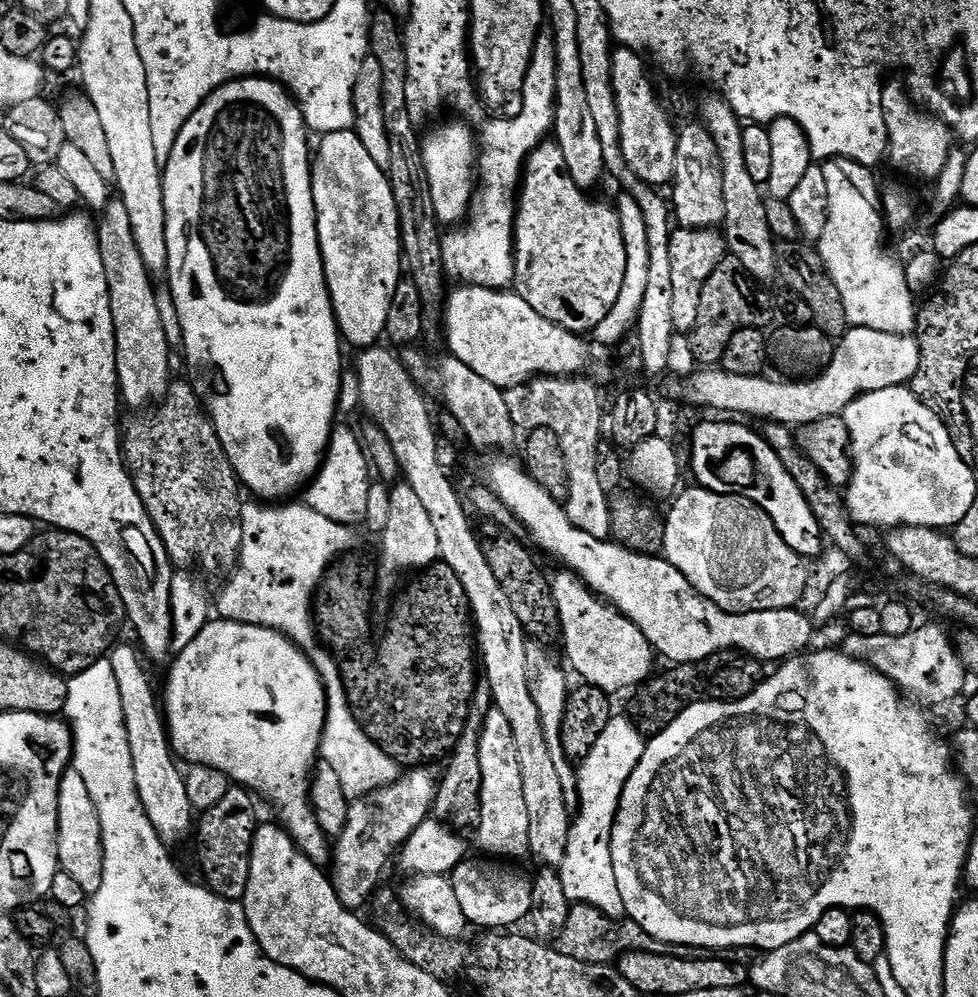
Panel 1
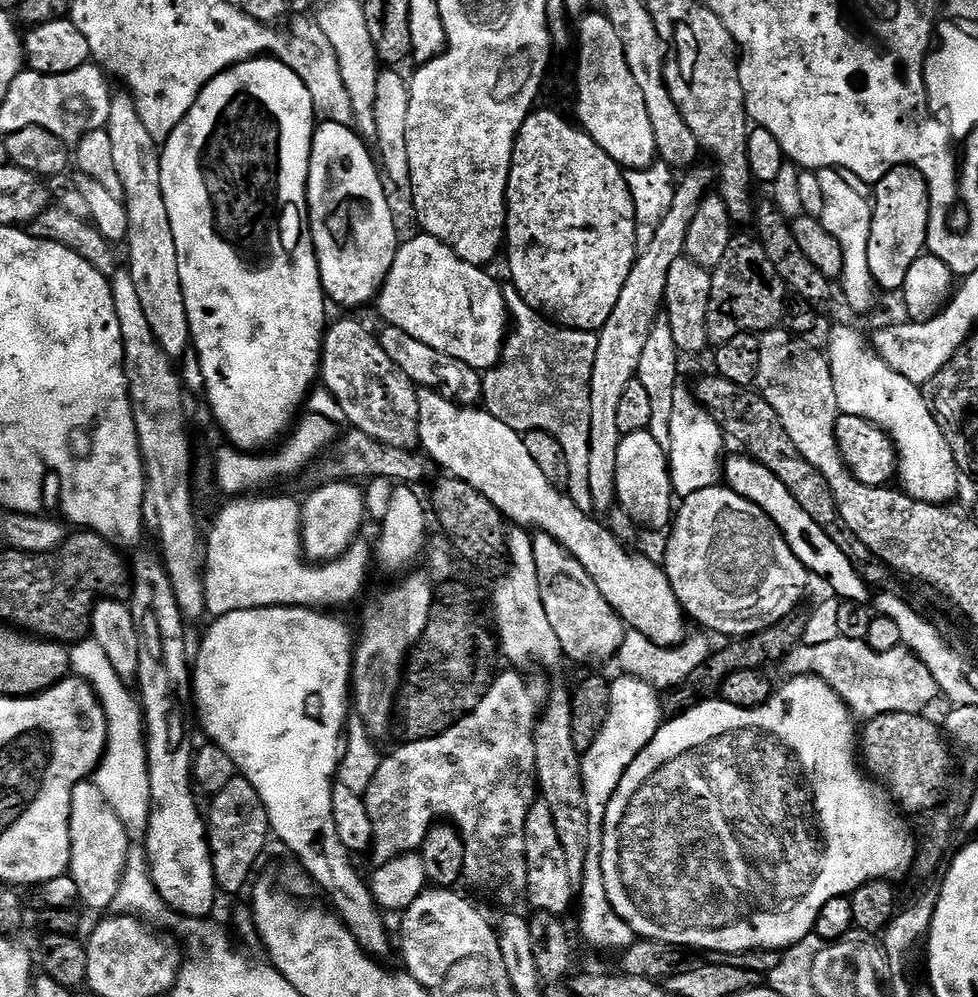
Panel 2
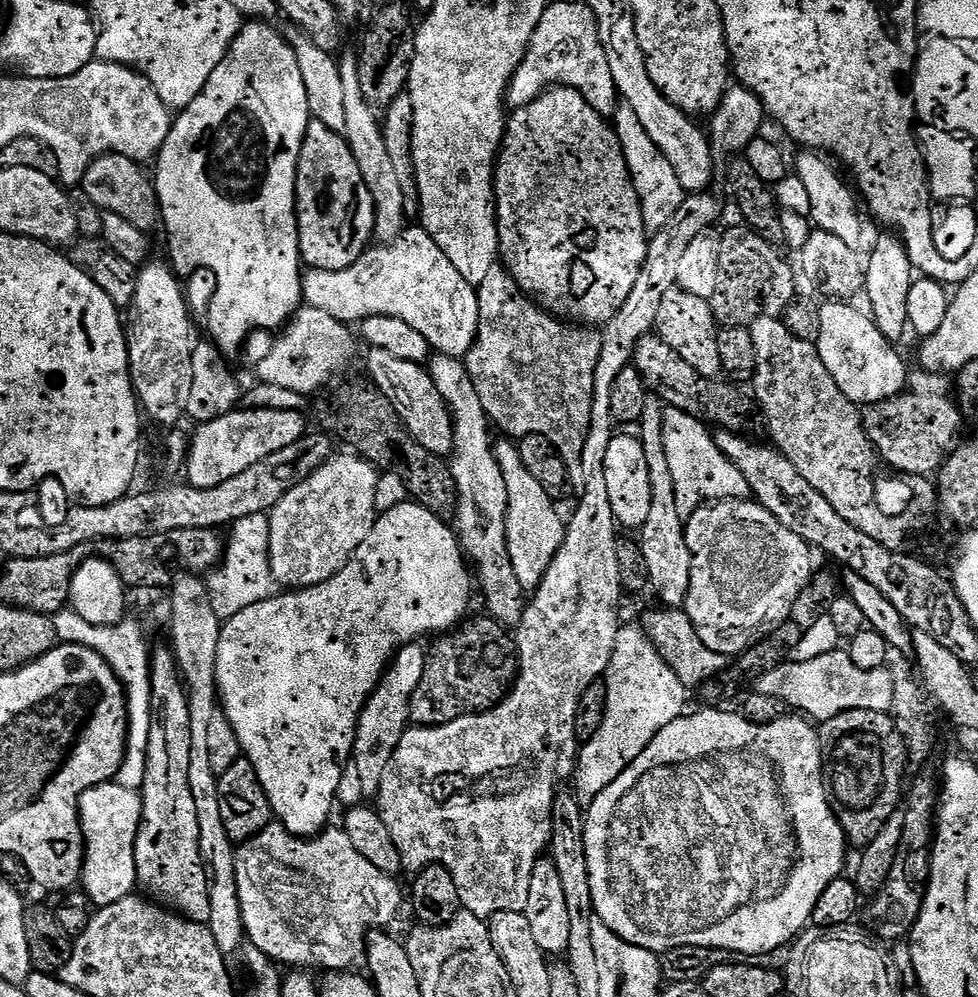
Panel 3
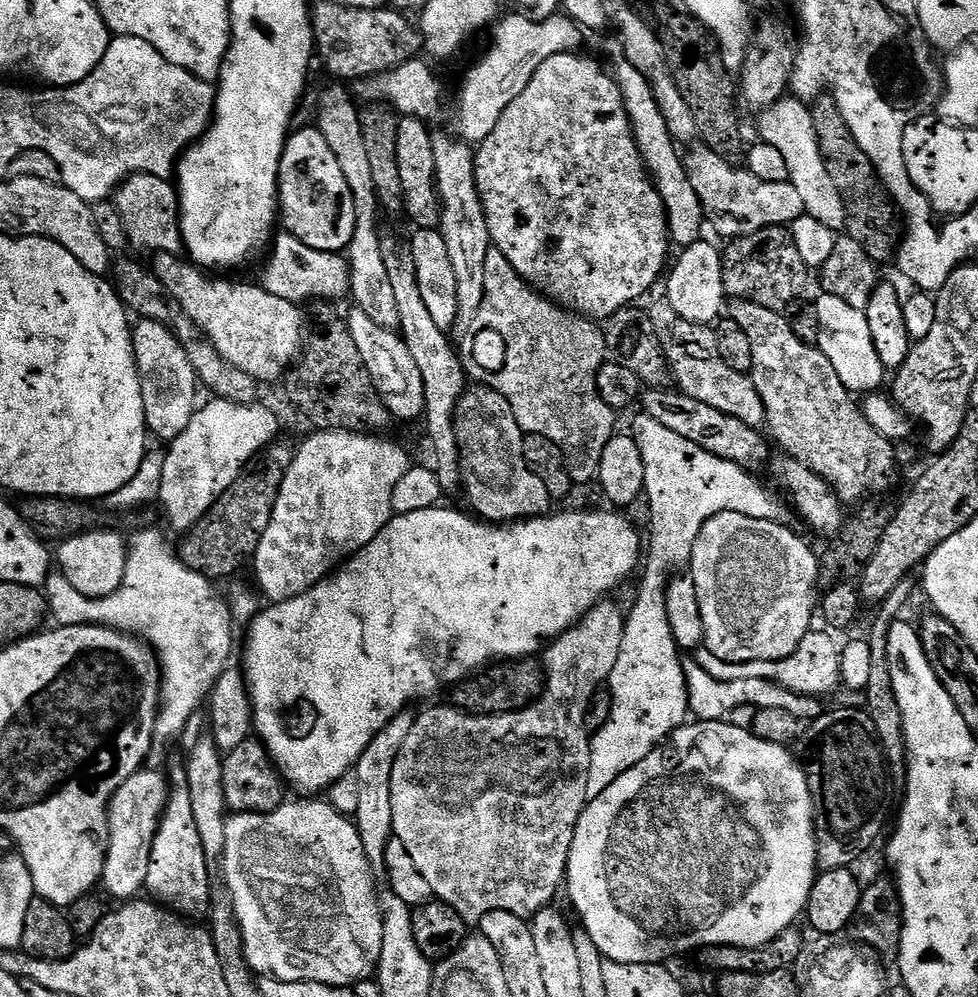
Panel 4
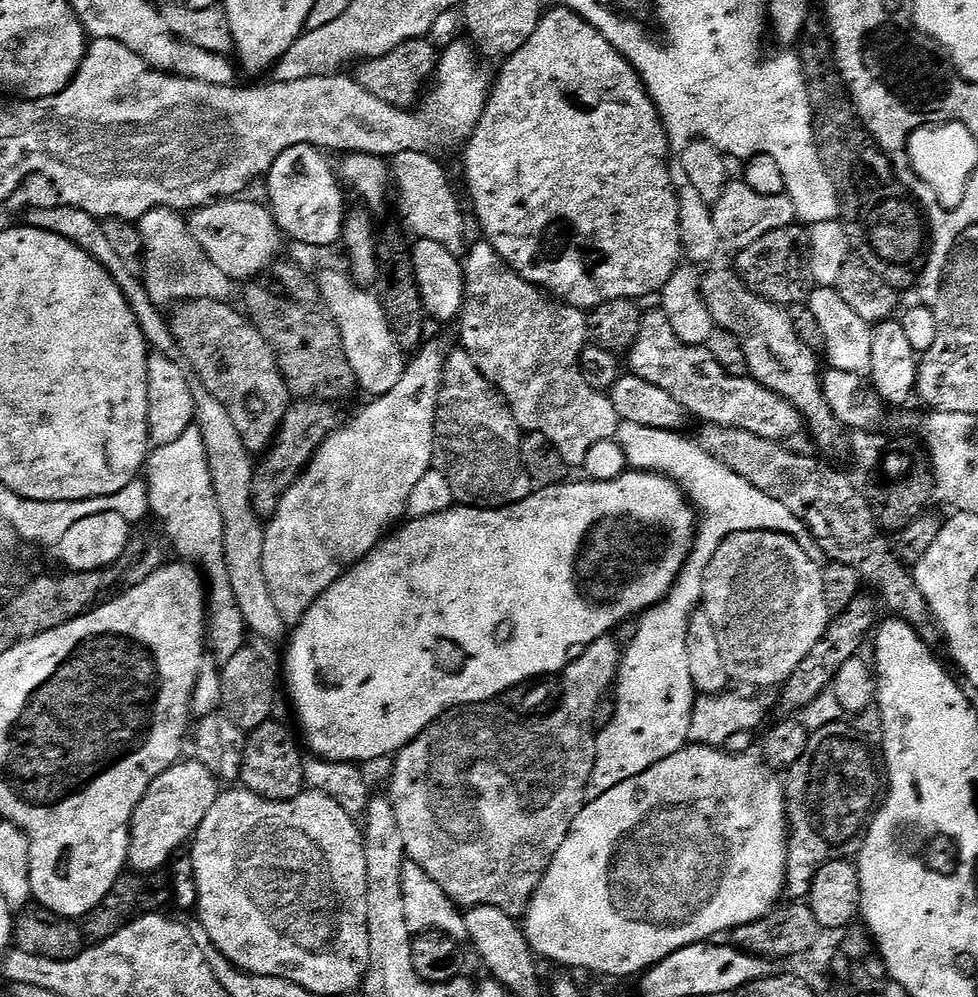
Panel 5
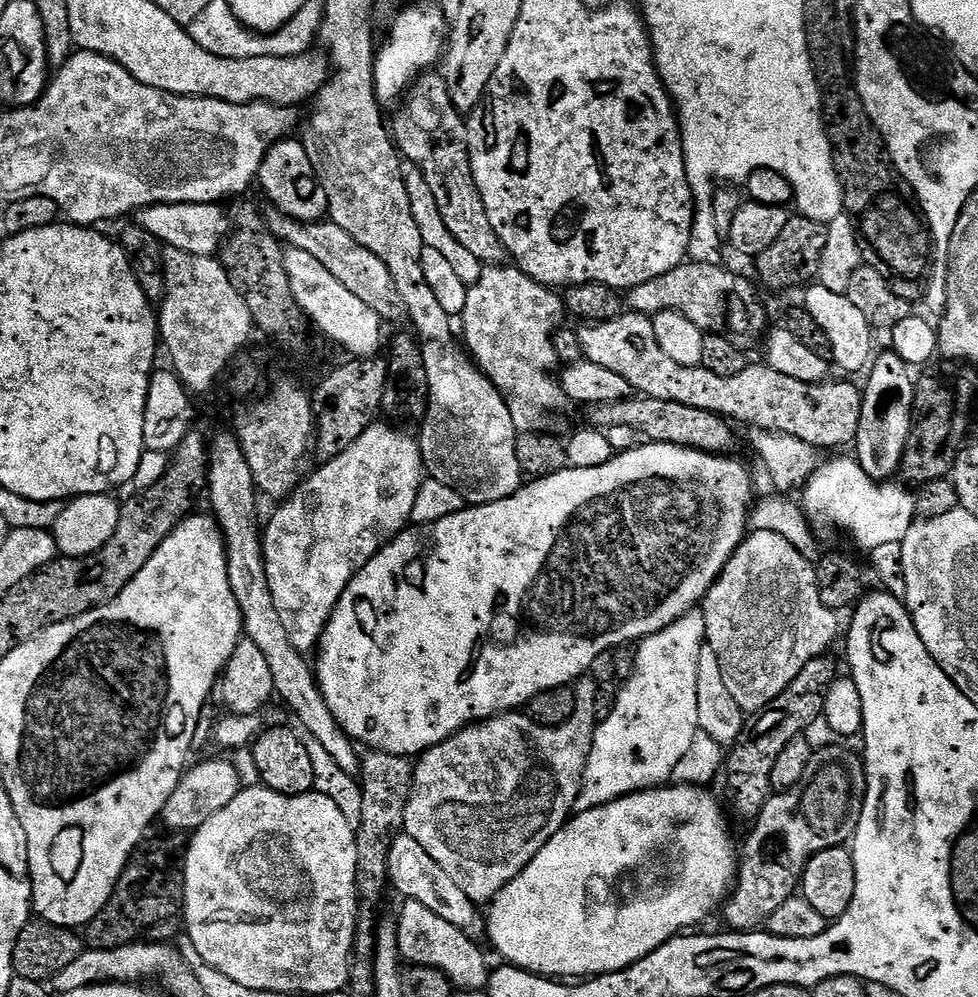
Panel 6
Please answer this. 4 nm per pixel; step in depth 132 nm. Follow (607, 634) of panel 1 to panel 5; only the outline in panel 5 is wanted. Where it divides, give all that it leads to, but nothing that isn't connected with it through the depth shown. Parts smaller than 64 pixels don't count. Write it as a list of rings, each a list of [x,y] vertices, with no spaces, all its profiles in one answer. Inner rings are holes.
[[[464,349],[447,355],[443,370],[442,390],[436,411],[436,454],[438,471],[446,474],[456,504],[470,508],[505,508],[522,502],[532,495],[534,485],[530,474],[522,466],[521,442],[523,431],[517,425],[504,395],[478,369]]]

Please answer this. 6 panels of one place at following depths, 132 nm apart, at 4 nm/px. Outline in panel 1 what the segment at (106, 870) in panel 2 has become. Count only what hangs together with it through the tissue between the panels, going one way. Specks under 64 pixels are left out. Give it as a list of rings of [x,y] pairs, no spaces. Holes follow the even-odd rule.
[[[74,770],[65,772],[60,779],[58,858],[60,871],[71,874],[78,881],[78,886],[82,886],[85,897],[90,898],[98,894],[98,886],[102,886],[102,862],[104,861],[102,826],[98,822],[98,810],[94,806],[94,798],[90,798],[90,790],[86,790],[86,782],[82,782],[82,774]]]

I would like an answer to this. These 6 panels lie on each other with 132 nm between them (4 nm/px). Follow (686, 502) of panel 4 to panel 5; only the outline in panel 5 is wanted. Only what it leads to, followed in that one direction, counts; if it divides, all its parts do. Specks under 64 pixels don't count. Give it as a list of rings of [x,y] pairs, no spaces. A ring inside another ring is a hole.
[[[624,420],[620,421],[614,439],[616,445],[622,450],[629,469],[638,472],[658,472],[662,476],[670,477],[684,491],[685,496],[698,513],[698,527],[696,537],[692,540],[688,561],[682,566],[674,586],[668,591],[666,598],[662,598],[662,602],[658,602],[643,612],[638,620],[638,634],[635,635],[634,642],[623,649],[620,657],[620,672],[616,676],[614,685],[616,713],[605,728],[599,729],[596,737],[594,774],[588,783],[587,799],[589,801],[602,798],[606,790],[614,790],[614,786],[650,770],[650,766],[662,762],[662,758],[670,758],[670,754],[682,750],[689,741],[694,744],[724,746],[727,745],[724,743],[731,736],[736,736],[739,732],[752,732],[763,722],[763,706],[748,696],[701,695],[700,701],[696,704],[698,693],[690,678],[690,665],[686,658],[686,626],[690,624],[690,618],[701,607],[704,599],[704,579],[706,570],[710,566],[710,558],[718,554],[718,546],[722,546],[726,538],[730,538],[736,532],[777,532],[798,542],[798,546],[806,550],[806,558],[810,558],[814,566],[823,570],[830,563],[826,550],[818,546],[818,542],[810,534],[808,527],[798,518],[794,518],[794,514],[790,514],[790,510],[786,510],[786,506],[782,506],[778,498],[770,498],[770,494],[762,494],[758,486],[750,486],[746,478],[738,478],[738,474],[734,474],[730,466],[712,457],[693,439],[687,440],[679,431],[652,429],[650,426],[640,426],[635,422]]]

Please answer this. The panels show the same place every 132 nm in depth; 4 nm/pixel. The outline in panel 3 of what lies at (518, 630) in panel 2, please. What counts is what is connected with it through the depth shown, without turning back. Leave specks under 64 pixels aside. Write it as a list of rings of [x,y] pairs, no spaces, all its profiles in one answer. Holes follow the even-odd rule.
[[[433,355],[430,371],[434,386],[438,386],[438,394],[442,394],[448,403],[454,423],[454,447],[450,453],[452,477],[456,483],[454,531],[467,559],[480,567],[478,588],[480,584],[488,599],[487,611],[492,619],[499,620],[505,626],[515,626],[524,616],[526,589],[518,582],[518,574],[514,574],[508,553],[506,478],[502,478],[502,470],[493,452],[494,440],[488,437],[490,421],[463,359]]]

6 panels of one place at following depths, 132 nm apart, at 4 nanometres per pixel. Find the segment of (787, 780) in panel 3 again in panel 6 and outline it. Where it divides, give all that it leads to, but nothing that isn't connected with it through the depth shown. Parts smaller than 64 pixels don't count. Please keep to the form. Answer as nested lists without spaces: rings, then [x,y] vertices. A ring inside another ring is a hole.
[[[672,782],[667,786],[647,788],[645,792],[633,792],[632,795],[623,796],[620,800],[573,815],[568,823],[558,830],[558,834],[554,834],[550,842],[542,846],[540,853],[524,867],[522,874],[518,874],[518,878],[510,881],[496,895],[495,900],[487,905],[487,939],[492,939],[493,946],[500,951],[500,956],[504,959],[501,961],[507,962],[513,968],[525,968],[527,972],[534,972],[537,976],[591,978],[629,968],[634,962],[646,958],[646,954],[658,950],[658,946],[662,946],[666,941],[681,935],[685,930],[695,929],[692,927],[702,923],[704,916],[710,915],[716,907],[717,911],[722,901],[729,895],[738,876],[738,848],[737,845],[736,848],[732,845],[732,836],[724,825],[725,809],[722,804],[721,808],[719,802],[703,787]]]

